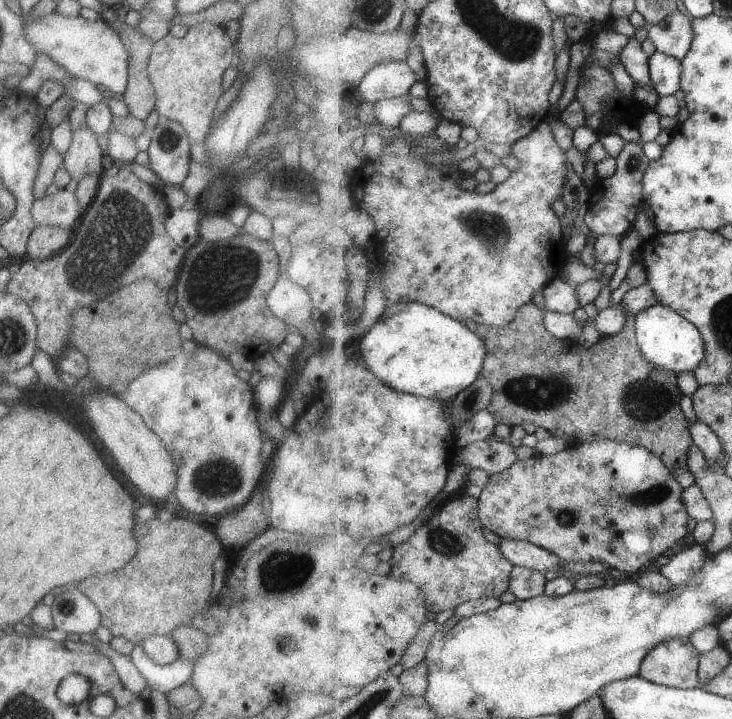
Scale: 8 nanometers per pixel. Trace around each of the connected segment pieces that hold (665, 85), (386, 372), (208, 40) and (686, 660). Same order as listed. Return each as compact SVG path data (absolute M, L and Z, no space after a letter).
M656 51L650 57L650 74L659 97L672 96L682 89L682 61Z
M398 303L389 305L385 313L371 330L352 348L353 352L363 356L367 368L381 378L389 388L399 392L409 392L415 396L431 398L445 402L465 391L480 378L488 349L484 341L462 321L456 320L434 307L418 303Z
M209 22L192 25L182 38L174 38L167 34L160 40L152 42L146 63L146 72L154 91L154 109L157 110L161 118L176 121L185 130L186 138L190 144L203 142L209 121L211 121L213 107L224 92L220 88L221 76L226 68L233 65L234 51L234 44L226 36L223 27Z
M672 639L653 648L643 660L640 676L667 687L695 689L700 687L699 650L688 639Z

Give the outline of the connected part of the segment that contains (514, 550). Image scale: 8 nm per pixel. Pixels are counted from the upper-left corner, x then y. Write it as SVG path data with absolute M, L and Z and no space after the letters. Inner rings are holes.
M500 537L500 539L498 548L514 566L526 567L541 573L546 570L551 570L558 575L566 573L559 567L561 560L549 550L520 539L510 537Z

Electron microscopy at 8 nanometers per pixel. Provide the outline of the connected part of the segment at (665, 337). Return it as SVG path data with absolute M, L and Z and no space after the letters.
M658 303L635 316L636 336L646 360L657 367L676 374L700 368L708 356L708 344L700 329L672 309Z

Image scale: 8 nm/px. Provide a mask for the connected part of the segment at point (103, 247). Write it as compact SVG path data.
M128 167L120 168L115 176L100 176L96 196L83 212L67 247L45 260L28 259L27 262L21 262L19 270L7 284L6 293L23 300L35 320L38 351L58 360L68 344L70 313L103 299L105 294L115 292L115 288L129 285L142 277L152 279L159 287L171 286L175 282L177 268L186 250L176 246L165 231L164 221L169 213L163 192L141 182Z

